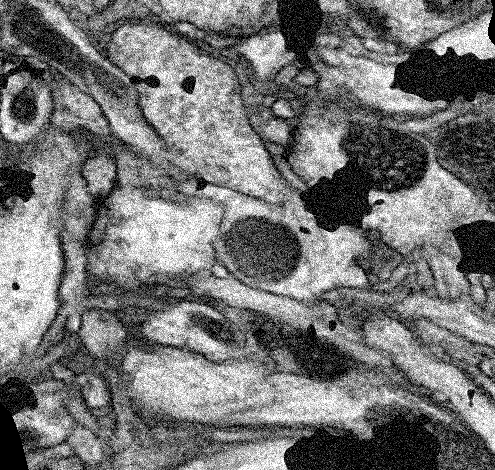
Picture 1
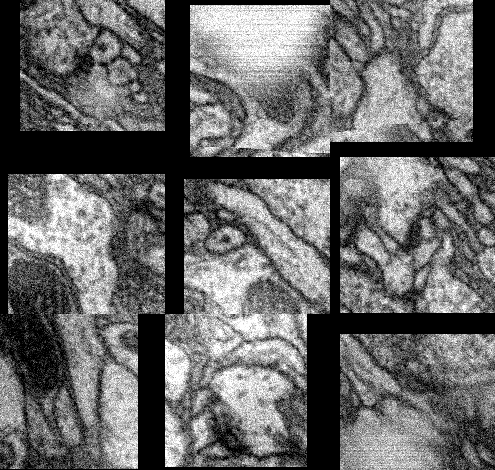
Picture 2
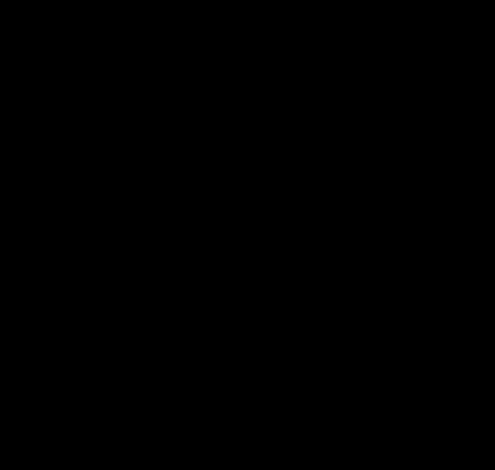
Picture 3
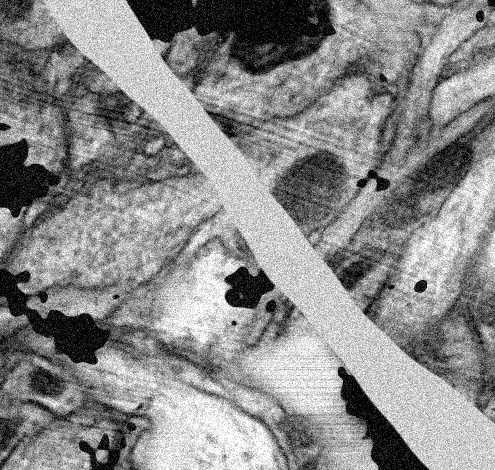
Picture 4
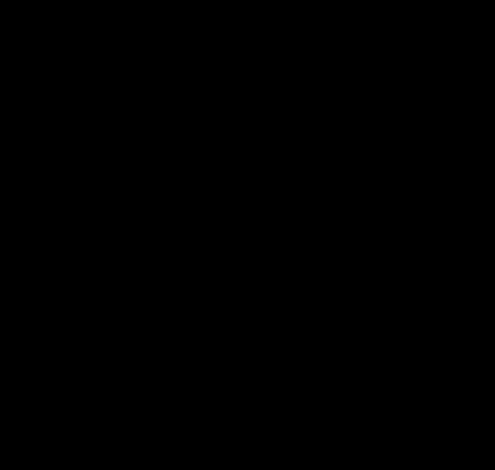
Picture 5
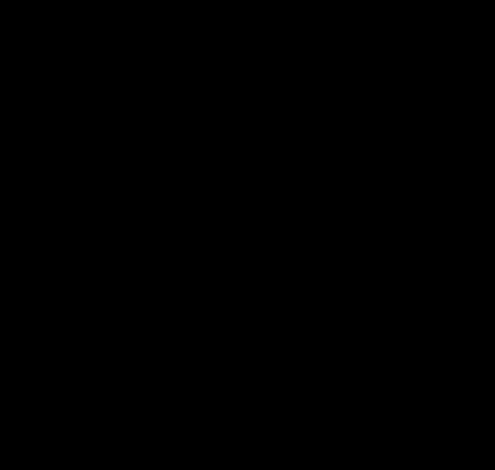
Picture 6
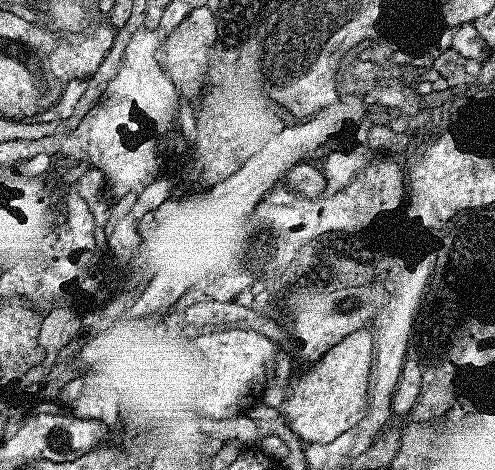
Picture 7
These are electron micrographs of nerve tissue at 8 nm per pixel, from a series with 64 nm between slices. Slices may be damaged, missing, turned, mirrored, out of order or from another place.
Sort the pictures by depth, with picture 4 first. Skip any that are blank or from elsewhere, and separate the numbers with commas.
4, 1, 2, 7

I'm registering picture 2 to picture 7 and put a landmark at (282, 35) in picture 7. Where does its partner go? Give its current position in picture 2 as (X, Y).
(295, 82)

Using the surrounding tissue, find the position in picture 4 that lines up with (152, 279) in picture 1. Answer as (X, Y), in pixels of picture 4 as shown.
(257, 333)

